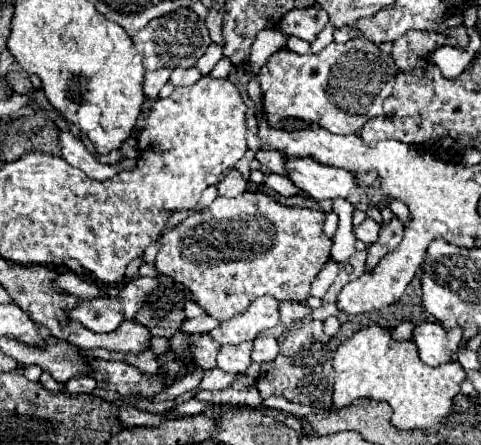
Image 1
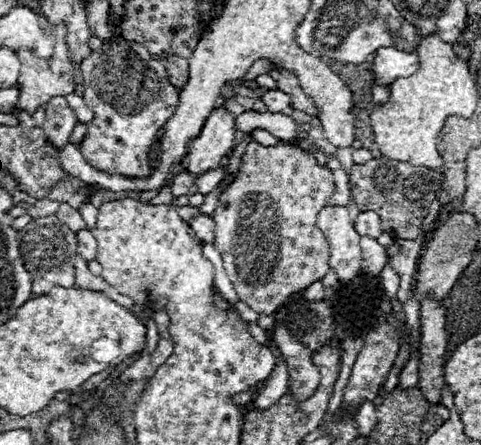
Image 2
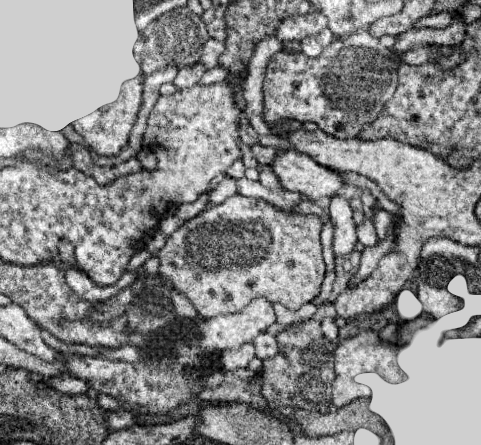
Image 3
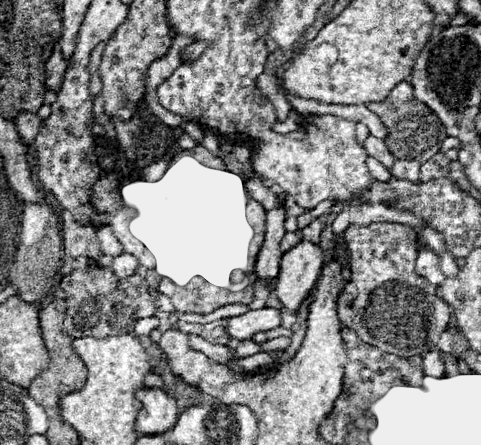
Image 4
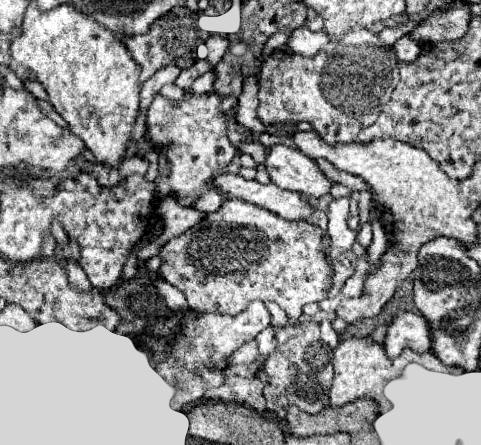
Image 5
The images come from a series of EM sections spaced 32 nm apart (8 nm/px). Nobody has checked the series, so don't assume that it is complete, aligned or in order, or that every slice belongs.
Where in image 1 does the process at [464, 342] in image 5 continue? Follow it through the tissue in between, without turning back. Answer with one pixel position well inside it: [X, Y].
[455, 284]

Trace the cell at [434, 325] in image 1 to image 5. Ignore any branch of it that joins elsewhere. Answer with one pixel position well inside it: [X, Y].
[410, 330]

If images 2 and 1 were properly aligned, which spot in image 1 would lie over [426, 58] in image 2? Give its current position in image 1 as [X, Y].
[439, 371]

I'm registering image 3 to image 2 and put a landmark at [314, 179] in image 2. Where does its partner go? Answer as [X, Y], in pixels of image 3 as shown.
[298, 286]

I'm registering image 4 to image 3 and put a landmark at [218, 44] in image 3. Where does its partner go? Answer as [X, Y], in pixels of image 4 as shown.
[414, 174]

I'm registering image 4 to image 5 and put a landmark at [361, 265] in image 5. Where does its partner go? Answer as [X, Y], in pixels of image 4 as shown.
[216, 348]

